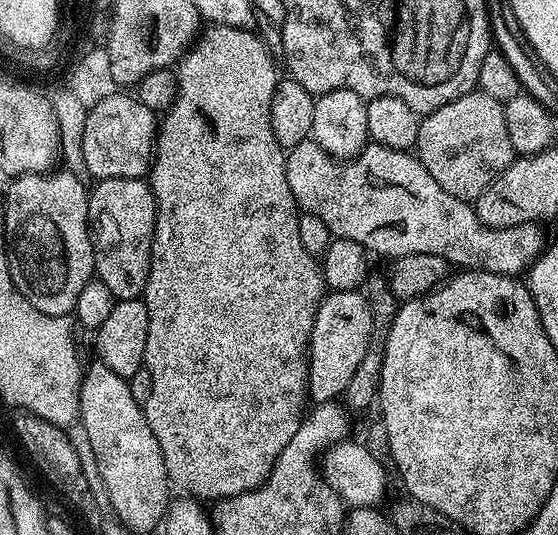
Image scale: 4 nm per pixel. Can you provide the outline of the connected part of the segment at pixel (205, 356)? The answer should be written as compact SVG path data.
M210 24L199 33L190 49L182 55L176 66L178 91L174 93L174 103L170 109L161 115L154 143L154 161L150 163L148 175L154 203L158 205L158 215L154 225L150 271L144 295L148 308L148 344L144 348L144 369L152 372L152 396L148 396L144 409L148 428L152 428L152 436L156 436L160 452L164 452L167 478L177 489L178 486L182 489L183 495L195 500L235 498L244 492L255 490L272 472L276 456L284 452L284 444L288 444L288 440L296 436L296 428L300 428L308 406L306 385L310 371L308 351L312 324L324 297L319 259L310 254L300 240L298 201L292 196L292 188L288 188L287 151L276 140L276 132L272 132L270 123L272 96L278 87L280 73L274 67L274 58L270 55L269 48L254 33L253 29L241 30L232 26Z

